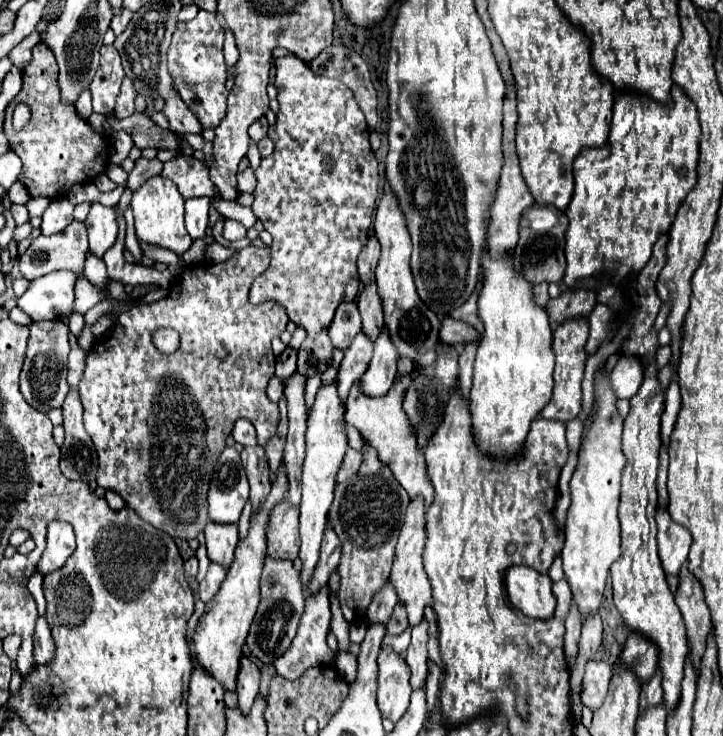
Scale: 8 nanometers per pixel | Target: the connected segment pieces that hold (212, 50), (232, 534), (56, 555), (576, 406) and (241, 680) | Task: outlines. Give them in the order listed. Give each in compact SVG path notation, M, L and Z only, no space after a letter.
M200 9L192 21L178 23L168 47L168 71L172 77L172 89L188 105L188 109L196 111L202 105L204 115L216 115L216 127L220 119L224 119L226 115L226 99L228 99L228 89L224 87L226 65L222 45L224 45L224 29L216 21L216 13Z
M208 521L204 535L206 535L206 547L208 547L210 561L230 567L230 563L234 559L236 545L240 541L238 539L238 525L236 523L222 525L216 521Z
M52 521L48 525L48 543L42 553L38 571L42 575L46 575L50 571L60 569L64 565L64 561L72 555L74 547L76 547L74 529L64 521Z
M578 317L578 319L568 319L560 323L554 331L554 353L556 353L556 367L554 367L554 395L550 403L540 411L546 419L556 419L556 421L572 421L580 413L582 405L582 377L584 377L584 365L586 365L586 351L584 345L588 341L588 319Z
M242 657L242 665L238 673L238 687L236 687L238 707L242 713L248 713L248 709L252 707L258 695L258 687L260 687L260 669L248 657Z

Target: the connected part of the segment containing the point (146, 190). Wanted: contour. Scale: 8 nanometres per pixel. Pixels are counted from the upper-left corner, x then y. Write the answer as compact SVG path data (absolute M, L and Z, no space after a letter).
M156 175L148 179L142 187L138 187L132 197L132 211L134 211L138 239L162 245L174 251L176 255L182 255L184 251L190 249L192 239L188 237L188 231L184 227L184 197L178 193L178 187L170 179Z

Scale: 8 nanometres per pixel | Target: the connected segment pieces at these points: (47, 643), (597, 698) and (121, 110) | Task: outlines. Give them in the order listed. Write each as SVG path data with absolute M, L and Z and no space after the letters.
M40 617L36 623L36 635L34 635L34 659L36 665L46 665L54 659L54 639L50 635L50 629L46 625L46 621Z
M602 659L588 661L586 675L582 683L582 701L590 709L598 709L608 693L608 683L612 677L612 665Z
M124 77L122 89L120 89L118 99L116 99L116 107L114 107L114 115L118 119L124 119L124 117L134 113L134 97L136 97L134 85L132 85L132 81L128 77Z

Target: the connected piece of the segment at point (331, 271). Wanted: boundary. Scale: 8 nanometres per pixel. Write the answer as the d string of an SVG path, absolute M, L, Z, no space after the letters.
M294 55L276 59L276 89L280 111L276 123L268 129L274 141L274 153L264 157L256 169L256 191L252 211L272 235L270 267L258 275L250 287L250 303L278 301L284 305L290 321L304 325L308 335L330 325L336 307L342 301L354 301L360 279L356 257L368 241L372 215L378 199L378 161L370 149L368 125L360 113L354 93L344 83L314 75L304 61Z

